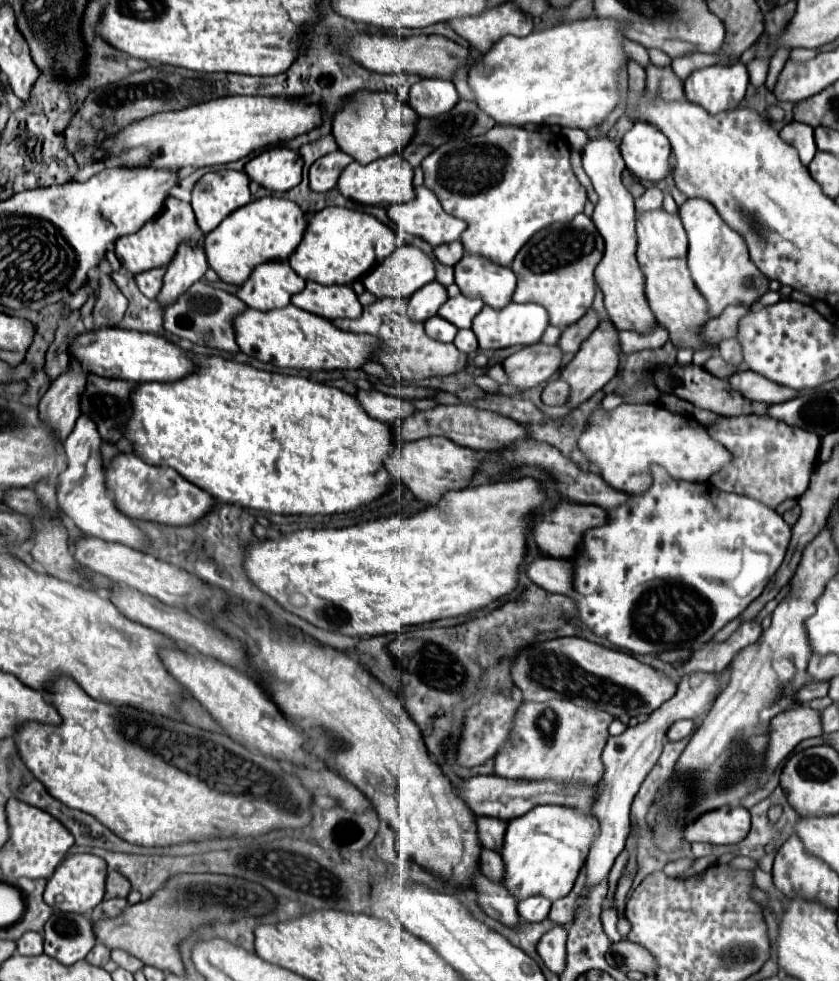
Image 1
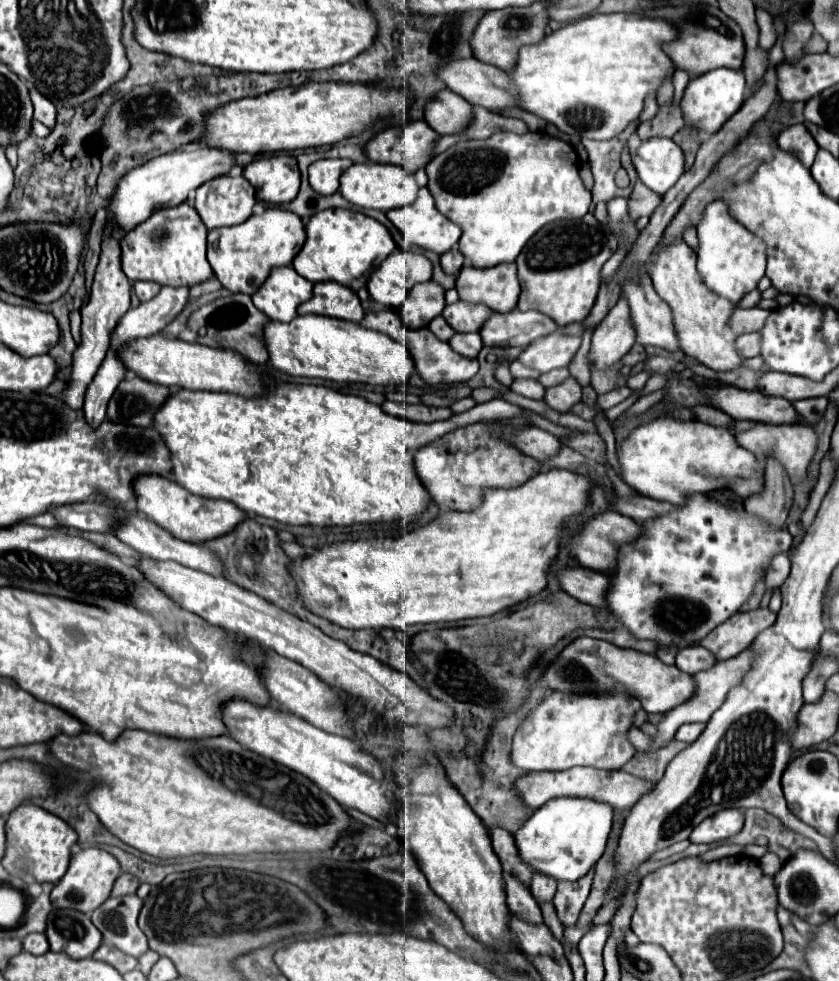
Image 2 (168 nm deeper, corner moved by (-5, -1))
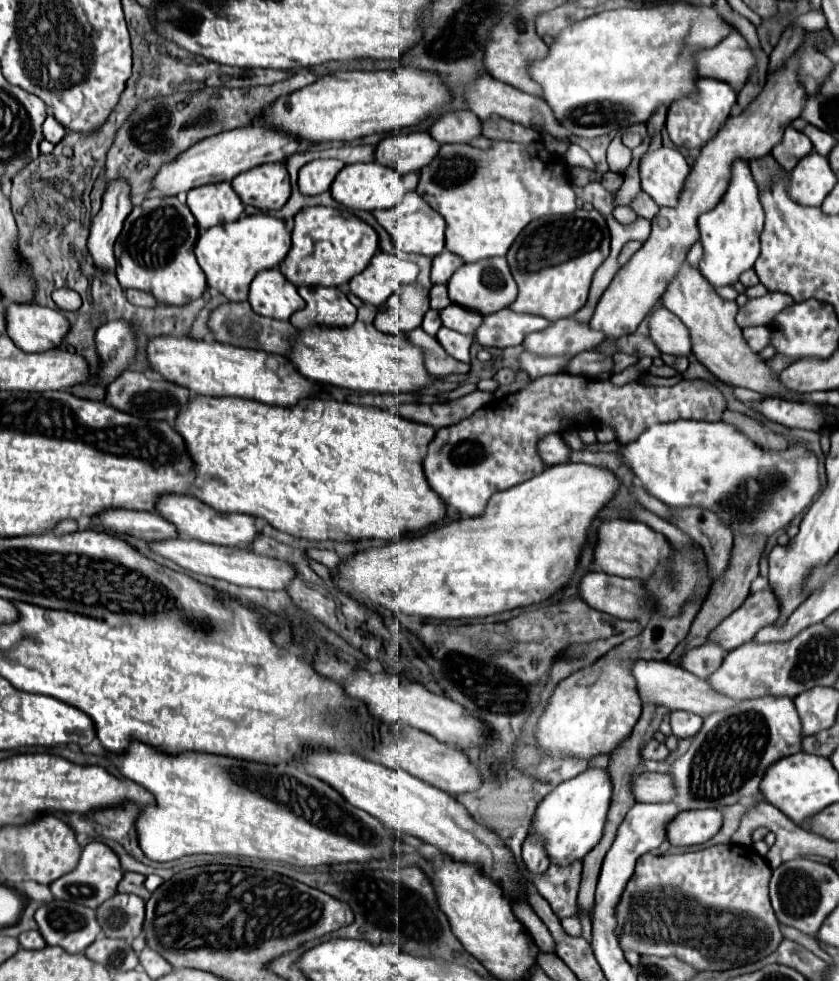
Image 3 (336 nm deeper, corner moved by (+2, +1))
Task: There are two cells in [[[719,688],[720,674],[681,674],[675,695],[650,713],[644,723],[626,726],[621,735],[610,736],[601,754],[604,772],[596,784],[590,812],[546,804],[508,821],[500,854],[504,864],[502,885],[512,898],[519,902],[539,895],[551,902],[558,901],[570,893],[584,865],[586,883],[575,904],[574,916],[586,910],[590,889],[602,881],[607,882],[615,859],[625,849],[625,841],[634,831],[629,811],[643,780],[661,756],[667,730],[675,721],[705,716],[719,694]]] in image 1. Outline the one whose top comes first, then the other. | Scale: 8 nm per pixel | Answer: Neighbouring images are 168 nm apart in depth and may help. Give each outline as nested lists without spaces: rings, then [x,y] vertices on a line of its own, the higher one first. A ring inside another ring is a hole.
[[[696,672],[690,675],[681,674],[677,691],[669,701],[649,714],[644,723],[633,727],[626,726],[624,733],[610,736],[607,740],[601,760],[604,766],[603,777],[596,784],[596,794],[590,813],[598,822],[598,832],[591,843],[584,866],[586,869],[586,883],[583,892],[575,904],[574,916],[586,910],[590,889],[608,880],[608,875],[617,856],[625,849],[625,841],[634,829],[630,822],[629,811],[643,780],[652,771],[657,759],[661,756],[667,730],[675,721],[699,718],[705,716],[719,694],[720,674]]]
[[[539,805],[510,819],[500,851],[504,864],[502,885],[518,902],[534,895],[551,902],[566,897],[575,884],[597,832],[598,822],[594,815],[562,805]]]

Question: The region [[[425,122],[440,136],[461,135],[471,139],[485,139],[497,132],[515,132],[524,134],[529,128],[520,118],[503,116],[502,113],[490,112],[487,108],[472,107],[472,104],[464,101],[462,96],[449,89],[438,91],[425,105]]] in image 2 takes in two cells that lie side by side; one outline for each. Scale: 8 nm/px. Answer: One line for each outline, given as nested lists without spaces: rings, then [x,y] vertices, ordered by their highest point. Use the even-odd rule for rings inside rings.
[[[449,89],[435,93],[425,108],[425,122],[440,136],[461,135],[473,120],[472,104]]]
[[[473,107],[473,120],[463,135],[471,139],[485,139],[497,132],[515,132],[524,134],[529,128],[520,118],[503,116],[502,113],[490,112],[487,108]]]

